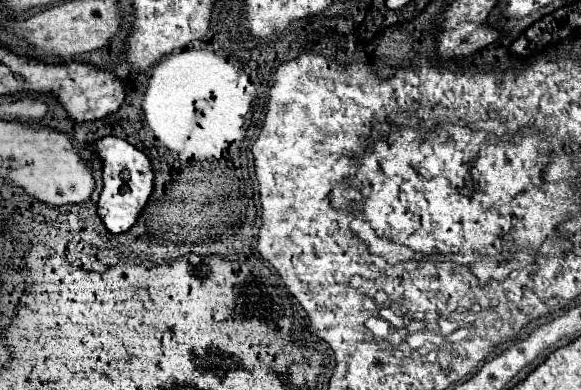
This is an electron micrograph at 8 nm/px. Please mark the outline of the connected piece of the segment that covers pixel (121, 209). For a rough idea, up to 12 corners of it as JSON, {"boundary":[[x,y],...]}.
{"boundary":[[117,137],[93,141],[103,163],[97,215],[135,225],[153,191],[147,155]]}

